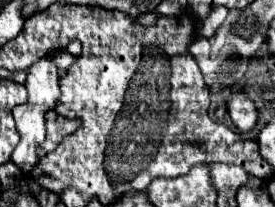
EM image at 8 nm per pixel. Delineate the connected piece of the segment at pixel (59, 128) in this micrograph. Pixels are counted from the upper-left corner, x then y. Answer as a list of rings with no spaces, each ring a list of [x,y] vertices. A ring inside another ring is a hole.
[[[50,110],[50,112],[46,112],[46,128],[48,128],[48,134],[46,134],[46,140],[44,140],[42,148],[40,148],[44,154],[54,150],[62,142],[64,136],[76,132],[80,128],[80,122],[64,118],[64,116],[56,114],[54,110]]]

